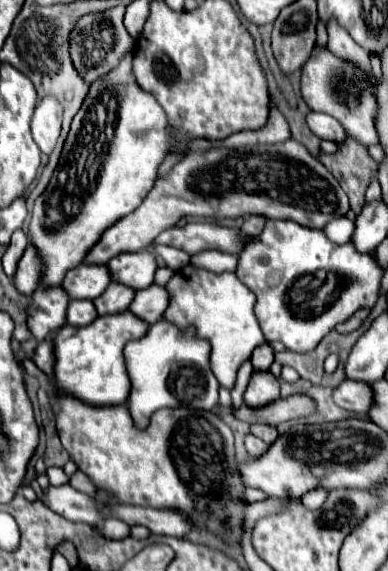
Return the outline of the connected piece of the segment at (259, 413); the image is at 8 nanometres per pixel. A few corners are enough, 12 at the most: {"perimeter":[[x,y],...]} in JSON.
{"perimeter":[[304,395],[272,401],[262,409],[242,405],[232,411],[240,421],[278,425],[314,413]]}

